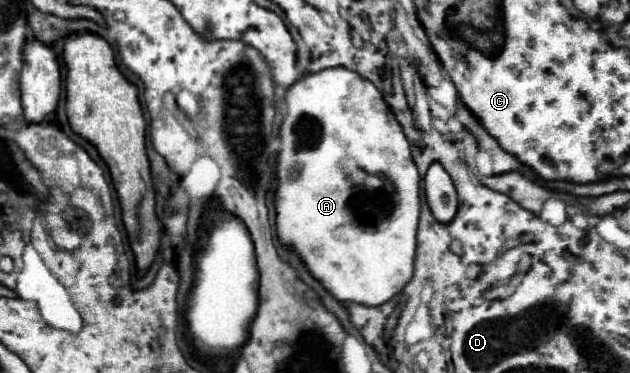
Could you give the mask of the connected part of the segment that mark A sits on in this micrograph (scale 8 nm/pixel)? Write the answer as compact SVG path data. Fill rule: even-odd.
M336 67L336 69L324 69L318 73L310 73L306 77L302 77L300 81L296 81L288 93L286 93L286 107L288 113L284 117L282 129L280 129L280 153L278 153L278 177L280 177L280 187L276 191L276 225L278 225L278 237L282 243L288 243L296 249L296 253L304 259L306 267L310 269L310 273L338 299L344 303L362 303L362 305L382 305L386 301L390 301L396 293L400 293L404 289L404 285L412 279L414 273L414 257L416 257L416 229L418 229L418 217L420 217L420 177L418 177L418 169L412 161L410 155L410 145L408 139L402 133L400 123L394 119L392 109L388 107L388 103L384 101L382 93L374 87L374 83L370 83L368 79L360 77L358 73L344 69L344 67ZM354 159L366 173L378 175L382 177L382 185L378 185L374 191L366 189L366 187L356 187L350 183L350 179L346 177L344 171L344 161Z

